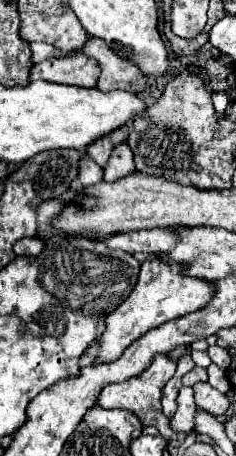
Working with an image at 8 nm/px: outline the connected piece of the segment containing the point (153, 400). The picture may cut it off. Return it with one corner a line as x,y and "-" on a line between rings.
158,354
158,356
154,356
154,360
152,360
152,364
150,364
150,368
146,372
122,382
122,384
104,386
96,404
102,406
102,408
124,408
124,410
130,410
130,412
134,412
140,418
142,426
156,426
166,440
174,440
178,434
172,430
172,424
170,424
172,420
162,414
162,404
160,404
162,388
174,376
174,372
176,372
176,364
170,362
166,356

